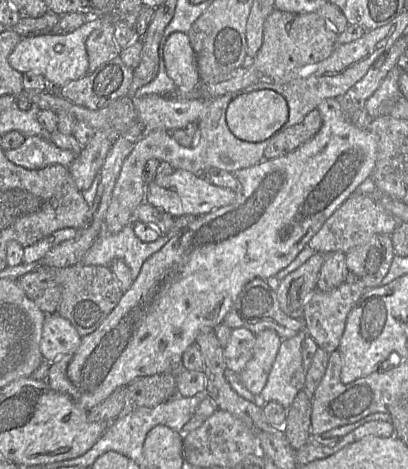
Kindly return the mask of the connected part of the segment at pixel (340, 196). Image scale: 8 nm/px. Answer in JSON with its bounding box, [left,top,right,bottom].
[46,98,378,411]

